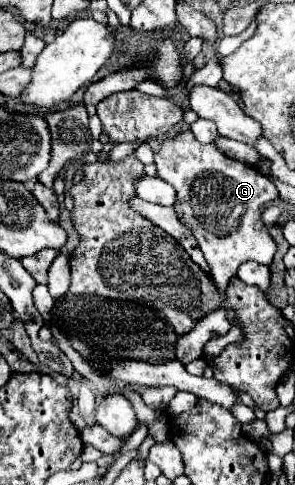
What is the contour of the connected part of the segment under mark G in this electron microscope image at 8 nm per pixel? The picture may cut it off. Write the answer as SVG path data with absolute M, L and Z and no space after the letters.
M190 129L178 131L160 141L156 167L158 177L176 189L178 199L174 209L178 213L178 219L196 237L210 265L212 281L220 293L224 293L240 263L272 263L276 243L262 221L262 207L272 199L278 199L278 189L266 175L248 163L226 157L214 143L200 143Z

